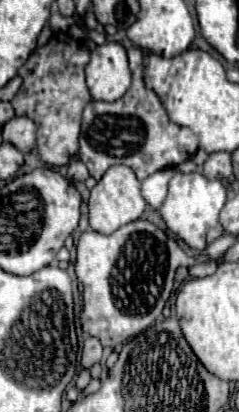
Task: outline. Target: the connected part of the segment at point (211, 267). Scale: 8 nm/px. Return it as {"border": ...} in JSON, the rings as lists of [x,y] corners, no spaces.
{"border":[[[210,261],[210,263],[204,263],[204,265],[196,265],[196,267],[190,267],[190,275],[192,277],[206,277],[206,275],[214,275],[214,271],[218,269],[218,261]]]}

